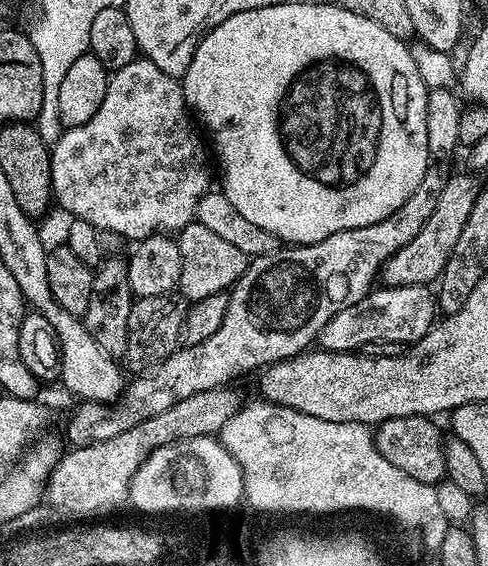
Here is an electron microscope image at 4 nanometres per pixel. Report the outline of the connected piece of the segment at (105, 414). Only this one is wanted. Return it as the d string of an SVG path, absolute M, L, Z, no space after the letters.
M427 169L424 180L420 180L414 195L404 200L404 204L400 204L400 208L396 208L392 216L384 216L382 222L366 224L364 228L343 230L339 234L333 234L307 246L294 244L289 248L279 248L273 250L271 254L249 259L246 271L229 291L228 312L224 312L224 324L216 328L216 333L208 336L204 344L183 345L172 356L168 356L168 360L154 367L152 372L135 377L134 383L131 386L129 383L121 400L113 404L99 402L78 404L70 423L66 426L66 434L71 442L69 445L74 448L91 446L112 436L120 436L120 432L132 428L137 422L180 404L180 400L188 400L188 396L196 396L196 392L225 387L233 378L246 374L249 370L257 371L259 368L272 365L273 362L282 362L285 358L294 358L303 353L317 339L324 324L328 324L328 320L336 316L336 312L364 300L364 296L370 293L376 279L381 275L385 262L400 248L404 248L410 240L415 239L420 228L427 223L435 211L436 204L439 203L441 190L446 184L444 174L434 169Z

